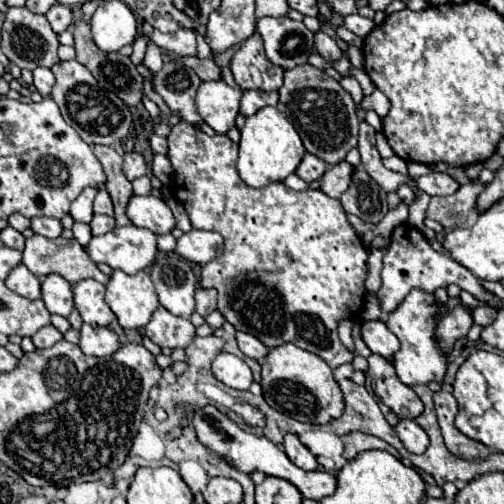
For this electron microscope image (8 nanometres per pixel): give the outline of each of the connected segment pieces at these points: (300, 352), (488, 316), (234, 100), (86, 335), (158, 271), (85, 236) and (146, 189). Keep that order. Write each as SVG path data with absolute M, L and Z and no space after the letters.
M292 343L270 349L266 363L262 365L262 389L264 399L270 407L280 413L288 413L302 423L330 423L344 413L344 395L332 375L332 367L306 349L300 349Z
M479 306L473 313L472 318L475 324L478 324L482 327L490 325L498 315L498 311L490 306Z
M204 81L196 95L196 107L216 133L228 133L240 111L240 99L242 91L232 89L224 81Z
M86 323L82 325L82 329L80 329L80 349L86 355L110 357L118 351L118 347L120 347L120 339L112 329L108 329L108 327L96 329L96 327L86 325Z
M166 253L154 261L150 275L156 285L160 305L178 317L190 319L196 309L194 291L198 283L190 263L176 253Z
M74 223L72 231L74 231L74 237L76 237L82 245L86 245L86 243L92 239L92 231L90 231L90 225L88 225L88 223Z
M146 175L134 179L134 181L132 181L132 187L134 187L134 195L150 195L150 191L152 191L150 179L148 179Z

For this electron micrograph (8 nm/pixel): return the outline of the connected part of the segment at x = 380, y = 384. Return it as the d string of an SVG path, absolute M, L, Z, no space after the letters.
M382 355L368 357L368 375L378 399L388 405L400 419L416 419L424 405L412 387L404 385L394 369L394 363Z

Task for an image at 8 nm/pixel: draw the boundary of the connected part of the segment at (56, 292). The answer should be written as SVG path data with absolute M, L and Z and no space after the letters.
M58 273L42 277L42 299L48 305L50 313L68 317L74 309L72 285Z

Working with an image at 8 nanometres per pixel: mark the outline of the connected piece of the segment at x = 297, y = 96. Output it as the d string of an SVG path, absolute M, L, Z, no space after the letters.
M308 63L286 71L278 109L300 133L306 151L324 159L328 165L344 161L346 153L358 143L358 115L350 93L344 91L342 85L326 71Z

